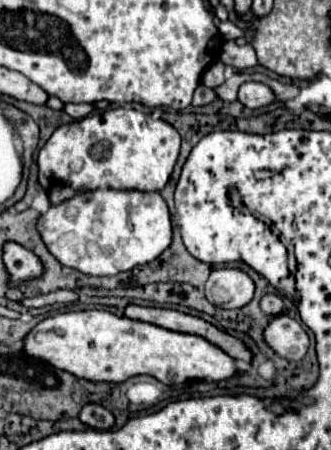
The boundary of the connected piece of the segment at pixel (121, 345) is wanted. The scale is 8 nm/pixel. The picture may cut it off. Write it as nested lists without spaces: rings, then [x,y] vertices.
[[[106,310],[64,312],[42,320],[26,336],[26,354],[46,360],[78,378],[92,382],[124,382],[138,374],[148,374],[162,384],[186,380],[220,382],[238,376],[234,358],[196,334],[172,332],[148,322],[116,316]]]

